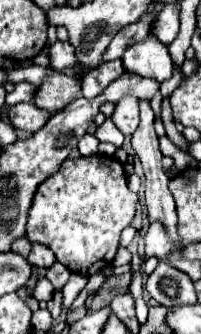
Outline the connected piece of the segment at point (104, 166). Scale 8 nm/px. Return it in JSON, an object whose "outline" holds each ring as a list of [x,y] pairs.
{"outline":[[[104,154],[64,160],[60,170],[46,178],[32,200],[26,224],[26,238],[52,246],[58,262],[70,272],[96,274],[110,266],[116,256],[120,232],[136,214],[138,196],[126,184],[124,168],[118,160]]]}

